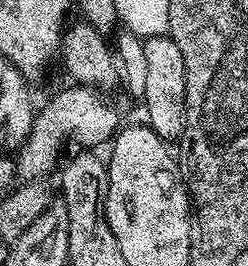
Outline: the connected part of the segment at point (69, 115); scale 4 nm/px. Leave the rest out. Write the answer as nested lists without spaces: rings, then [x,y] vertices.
[[[82,84],[68,87],[68,90],[53,95],[51,102],[36,109],[29,136],[17,150],[17,174],[20,179],[43,180],[46,174],[54,175],[64,157],[63,145],[70,138],[80,138],[87,145],[84,147],[99,148],[95,146],[105,140],[107,142],[120,129],[118,108],[109,99],[102,98],[98,89]]]

